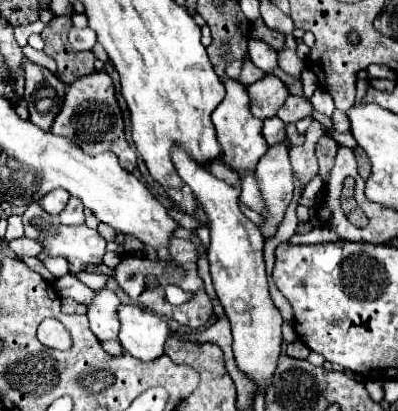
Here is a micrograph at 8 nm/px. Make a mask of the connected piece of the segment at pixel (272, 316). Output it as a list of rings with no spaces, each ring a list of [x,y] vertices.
[[[180,148],[172,152],[174,166],[180,178],[192,188],[198,204],[204,208],[210,220],[210,246],[206,250],[210,262],[210,274],[214,282],[216,296],[224,306],[224,312],[232,324],[232,350],[236,358],[236,366],[246,378],[254,382],[254,394],[260,388],[268,388],[272,384],[272,376],[276,370],[276,362],[282,346],[282,316],[274,306],[268,294],[268,280],[264,270],[262,248],[264,240],[260,230],[252,220],[248,220],[238,208],[240,186],[232,188],[226,182],[218,180],[210,174],[208,168],[196,166]]]

